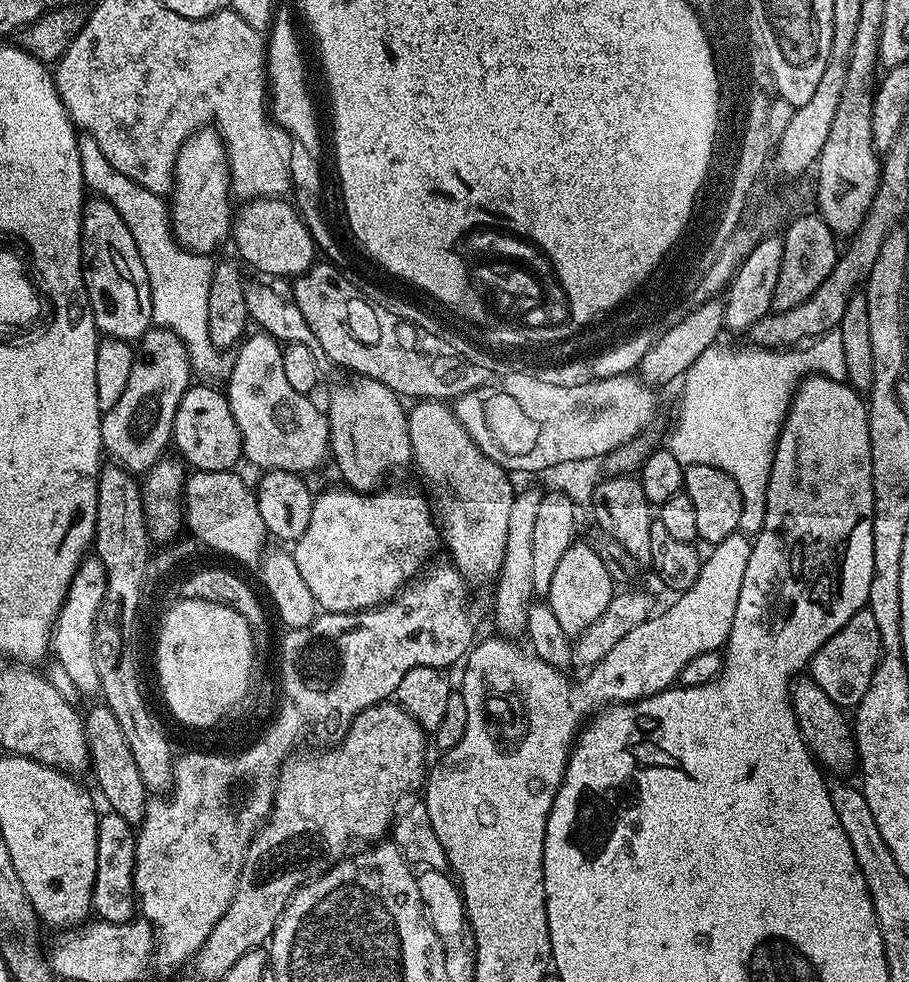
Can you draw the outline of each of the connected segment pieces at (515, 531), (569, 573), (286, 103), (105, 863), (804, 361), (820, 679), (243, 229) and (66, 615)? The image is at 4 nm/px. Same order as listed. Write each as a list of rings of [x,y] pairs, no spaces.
[[[531,486],[517,491],[514,507],[510,510],[510,530],[506,534],[506,554],[495,581],[496,602],[492,606],[492,620],[501,637],[520,638],[526,633],[526,618],[530,614],[530,606],[534,603],[533,581],[533,535],[534,521],[538,518],[538,502],[542,492],[539,487]]]
[[[577,542],[562,554],[562,562],[558,562],[558,571],[554,573],[554,579],[550,582],[550,590],[546,597],[546,603],[550,610],[554,610],[554,618],[558,618],[558,626],[570,638],[581,636],[587,628],[594,626],[598,618],[610,606],[614,595],[612,588],[612,572],[609,561],[601,556],[595,547]]]
[[[282,8],[275,11],[266,38],[265,71],[268,77],[270,110],[275,123],[292,136],[302,148],[315,153],[320,144],[320,130],[316,106],[306,80],[306,62],[292,18]]]
[[[105,811],[98,819],[98,866],[94,878],[92,912],[106,922],[126,922],[138,912],[136,887],[134,886],[134,862],[136,861],[137,829],[126,818]]]
[[[838,330],[824,332],[821,336],[817,336],[807,346],[793,346],[791,348],[761,348],[759,346],[747,346],[748,348],[720,348],[721,346],[713,346],[702,350],[702,354],[698,354],[698,358],[682,377],[682,385],[684,384],[684,393],[680,396],[680,409],[676,412],[676,425],[672,428],[666,440],[666,447],[674,454],[674,458],[678,458],[678,462],[684,465],[697,464],[698,466],[718,466],[718,470],[726,470],[726,474],[730,474],[730,478],[734,478],[734,482],[738,482],[738,491],[742,493],[742,518],[740,519],[740,531],[749,538],[755,538],[762,530],[762,526],[766,522],[766,494],[768,493],[768,483],[770,482],[770,470],[774,462],[774,454],[776,453],[776,439],[780,436],[780,427],[784,424],[784,419],[788,413],[788,407],[792,405],[792,394],[796,391],[796,385],[809,374],[817,376],[829,376],[832,380],[844,380],[846,370],[846,357],[844,347],[842,346],[842,334]]]
[[[865,606],[838,630],[819,650],[812,655],[810,665],[810,679],[826,693],[826,698],[830,698],[835,704],[839,704],[841,709],[852,710],[858,702],[862,702],[862,694],[866,694],[866,689],[870,687],[870,680],[874,678],[874,672],[880,662],[880,635],[878,625],[871,610]]]
[[[287,199],[249,200],[241,208],[244,209],[235,213],[230,236],[233,241],[236,239],[236,248],[241,256],[239,259],[249,269],[257,268],[268,276],[295,278],[312,267],[317,259],[318,249],[300,213]]]
[[[94,554],[85,555],[70,582],[64,605],[56,615],[56,624],[52,627],[51,655],[58,662],[62,662],[63,668],[70,674],[71,681],[85,697],[95,697],[100,691],[98,670],[94,666],[94,630],[96,615],[107,589],[106,566],[102,566],[102,562]]]

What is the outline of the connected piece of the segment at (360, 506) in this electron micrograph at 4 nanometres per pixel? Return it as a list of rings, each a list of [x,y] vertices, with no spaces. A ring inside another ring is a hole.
[[[347,486],[339,487],[328,488],[321,496],[319,493],[313,499],[310,523],[306,528],[306,534],[302,534],[302,538],[295,541],[294,547],[291,549],[292,557],[294,558],[294,562],[298,562],[298,570],[302,573],[306,586],[310,586],[310,594],[314,594],[317,605],[324,612],[363,612],[365,608],[379,608],[380,605],[388,603],[401,589],[411,584],[417,576],[425,571],[426,565],[429,563],[427,560],[435,554],[436,547],[441,547],[442,532],[438,527],[437,521],[434,519],[434,508],[427,495],[424,497],[419,496],[416,492],[395,492],[394,489],[388,487],[371,494],[365,494],[356,492]]]

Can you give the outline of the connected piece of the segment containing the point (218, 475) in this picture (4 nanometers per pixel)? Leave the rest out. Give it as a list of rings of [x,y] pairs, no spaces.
[[[236,470],[231,472],[193,471],[184,482],[184,524],[187,531],[204,548],[213,548],[214,551],[221,552],[222,555],[229,556],[240,564],[256,566],[264,558],[266,551],[264,543],[269,543],[270,537],[262,522],[262,514],[258,514],[258,502],[253,485],[247,484],[238,473],[239,471]]]

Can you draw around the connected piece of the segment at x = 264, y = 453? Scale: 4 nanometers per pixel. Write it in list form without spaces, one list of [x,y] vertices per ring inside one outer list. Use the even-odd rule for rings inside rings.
[[[261,330],[243,337],[242,343],[235,349],[236,357],[231,357],[230,371],[226,381],[226,395],[230,402],[230,414],[234,414],[234,422],[238,422],[238,430],[242,434],[242,456],[254,467],[264,472],[286,470],[309,474],[330,456],[328,440],[328,418],[318,405],[312,401],[311,395],[294,390],[282,370],[282,354],[284,349],[279,340]]]

